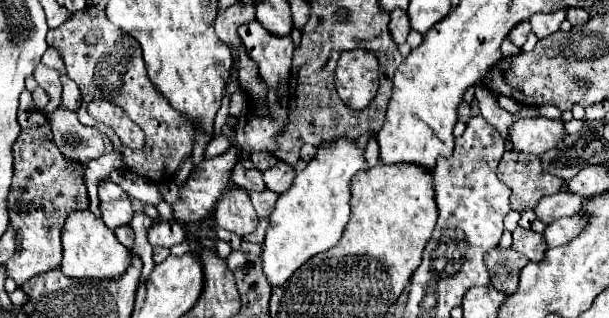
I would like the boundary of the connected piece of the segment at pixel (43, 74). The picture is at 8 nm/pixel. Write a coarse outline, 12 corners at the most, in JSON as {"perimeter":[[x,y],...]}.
{"perimeter":[[44,65],[34,69],[34,79],[50,95],[46,113],[56,111],[62,85],[60,73]]}

